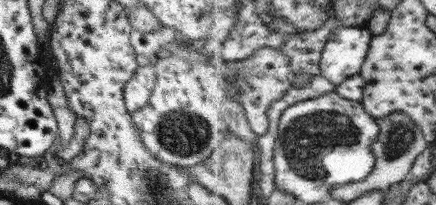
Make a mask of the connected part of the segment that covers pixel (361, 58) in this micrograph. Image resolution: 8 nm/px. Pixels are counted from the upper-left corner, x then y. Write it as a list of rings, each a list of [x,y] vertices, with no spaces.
[[[368,27],[335,29],[322,55],[321,75],[338,87],[348,77],[360,74],[370,52],[372,34]]]

